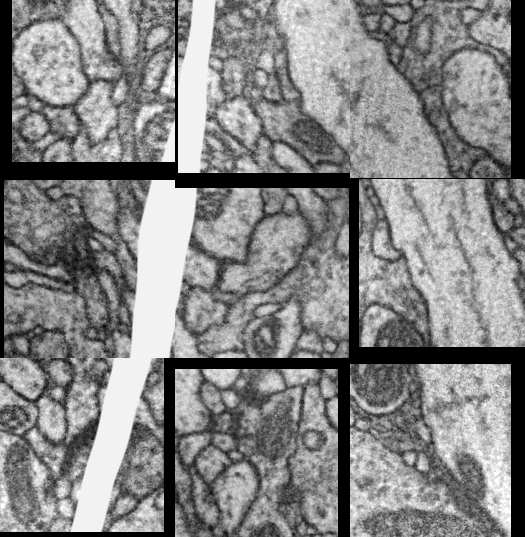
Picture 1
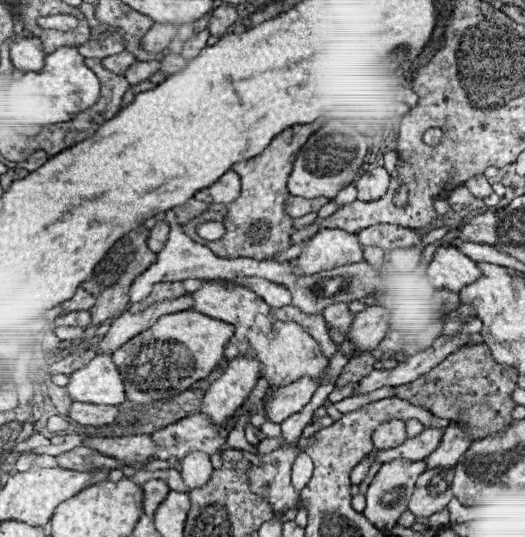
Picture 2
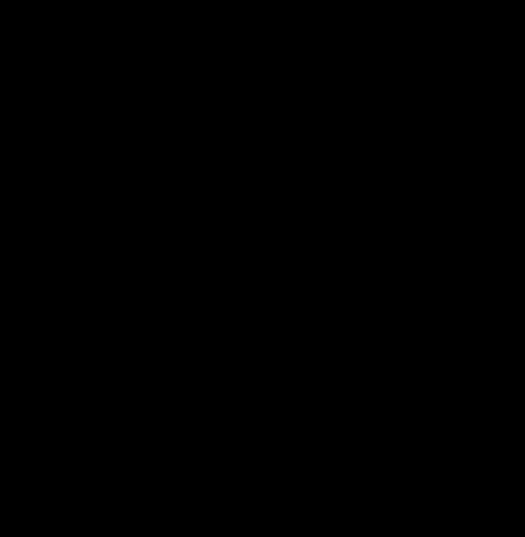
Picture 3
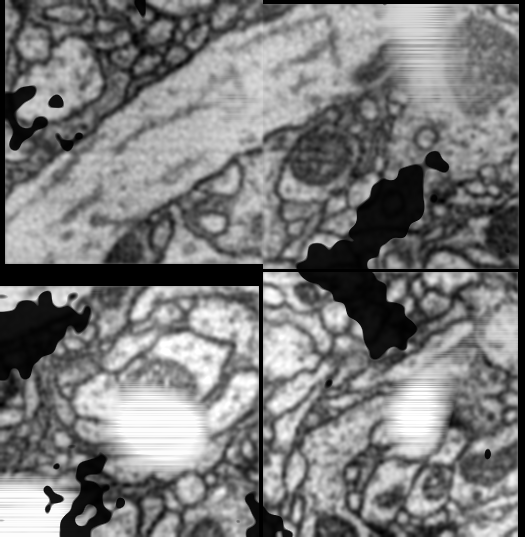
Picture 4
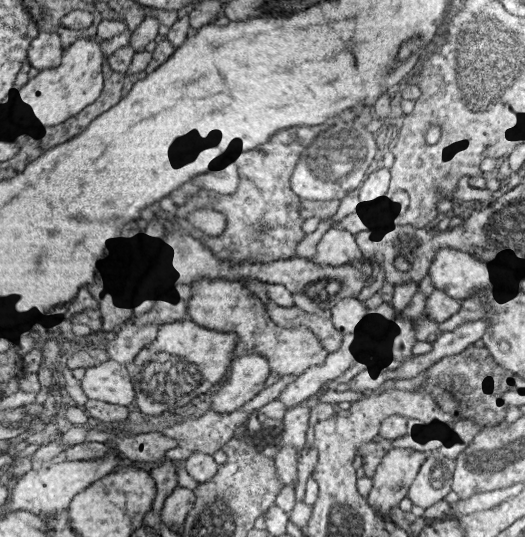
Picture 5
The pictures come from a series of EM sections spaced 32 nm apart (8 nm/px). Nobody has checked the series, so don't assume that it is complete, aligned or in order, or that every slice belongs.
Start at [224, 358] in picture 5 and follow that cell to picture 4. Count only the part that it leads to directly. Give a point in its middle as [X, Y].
[203, 359]

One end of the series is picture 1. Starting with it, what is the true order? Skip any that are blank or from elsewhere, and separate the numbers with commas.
1, 5, 4, 2

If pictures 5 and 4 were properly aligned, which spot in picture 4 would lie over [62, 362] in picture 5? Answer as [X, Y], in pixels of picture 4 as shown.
[48, 377]

